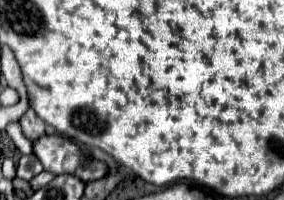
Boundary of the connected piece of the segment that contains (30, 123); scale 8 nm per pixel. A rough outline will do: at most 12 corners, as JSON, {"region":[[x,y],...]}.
{"region":[[32,108],[22,116],[24,136],[30,142],[44,134],[46,124]]}

